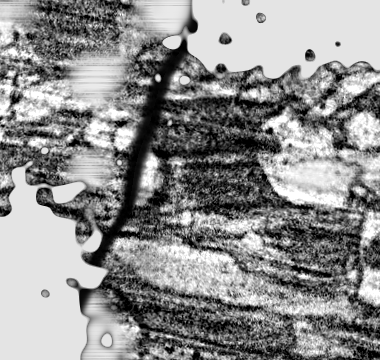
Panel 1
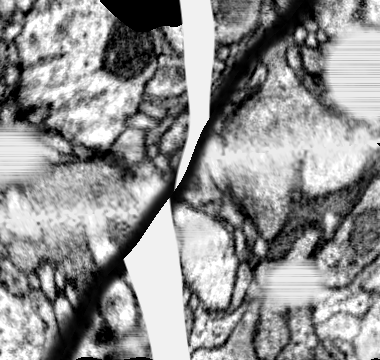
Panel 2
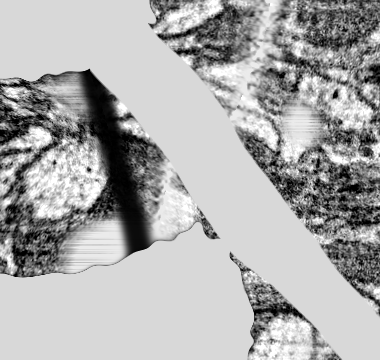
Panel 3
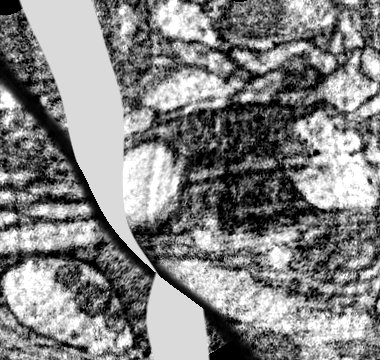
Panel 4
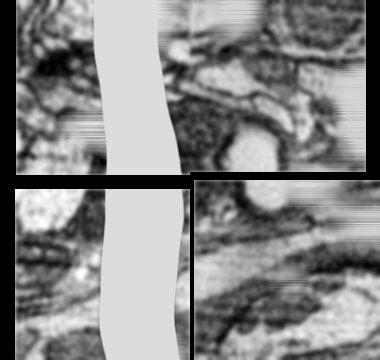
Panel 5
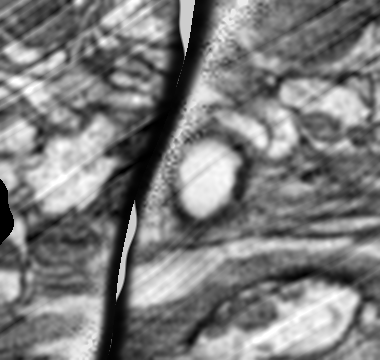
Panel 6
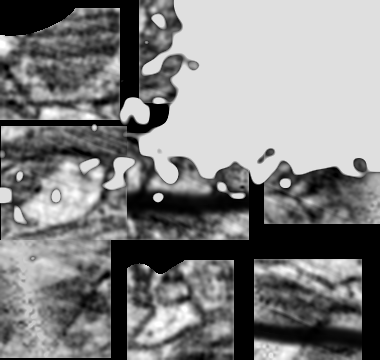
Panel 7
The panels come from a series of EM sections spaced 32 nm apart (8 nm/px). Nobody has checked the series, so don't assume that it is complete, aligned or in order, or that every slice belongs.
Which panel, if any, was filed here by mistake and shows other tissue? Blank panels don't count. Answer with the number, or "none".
2

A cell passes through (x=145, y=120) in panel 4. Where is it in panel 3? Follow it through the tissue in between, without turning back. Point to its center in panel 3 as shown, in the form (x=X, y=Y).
(x=259, y=129)

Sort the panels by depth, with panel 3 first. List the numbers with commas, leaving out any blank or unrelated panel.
3, 7, 5, 6, 1, 4

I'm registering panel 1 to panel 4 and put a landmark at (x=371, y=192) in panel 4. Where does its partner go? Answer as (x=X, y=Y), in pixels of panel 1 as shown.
(x=339, y=187)

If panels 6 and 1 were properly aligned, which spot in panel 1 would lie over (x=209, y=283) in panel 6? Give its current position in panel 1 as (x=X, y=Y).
(x=129, y=273)

